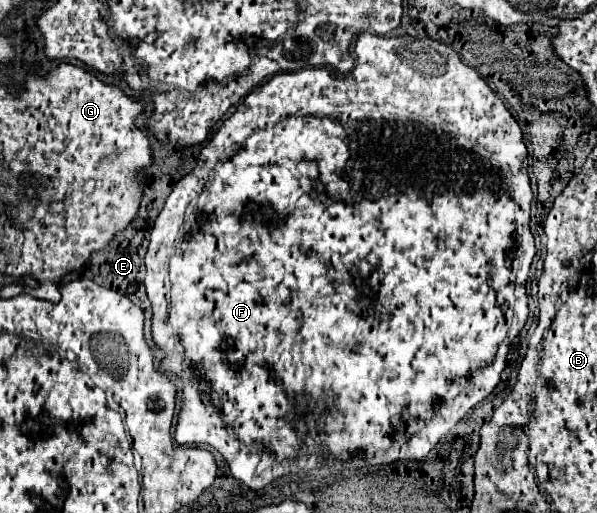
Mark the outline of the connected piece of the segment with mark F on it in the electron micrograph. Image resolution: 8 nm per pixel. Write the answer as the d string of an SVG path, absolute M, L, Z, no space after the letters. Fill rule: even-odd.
M360 33L356 47L354 47L354 69L344 75L336 77L336 73L328 67L314 67L314 69L300 69L292 73L278 73L268 83L260 85L256 91L244 97L244 101L236 107L236 113L228 117L220 129L216 129L208 143L202 147L198 155L196 167L186 173L172 189L164 209L160 211L158 219L154 221L150 245L146 253L146 295L152 303L152 339L154 343L164 351L162 369L166 373L176 375L182 381L182 411L178 415L176 425L176 441L180 445L210 445L222 453L222 457L228 461L230 473L234 479L246 483L250 489L262 489L276 481L278 477L284 477L292 473L292 469L308 463L310 471L324 469L332 465L340 465L342 461L350 467L366 467L366 465L386 465L394 461L406 461L406 459L424 459L434 445L482 399L486 399L494 387L500 383L500 375L506 367L506 355L510 351L510 345L514 343L516 335L522 331L526 319L528 319L528 303L526 303L526 279L530 271L530 263L536 255L534 249L534 237L530 231L530 204L533 193L530 188L528 175L528 151L522 141L522 129L516 123L516 119L510 115L510 111L504 107L500 97L488 87L488 83L468 65L464 65L458 57L458 53L430 37L378 37L370 33ZM372 299L378 299L378 305L372 303Z

